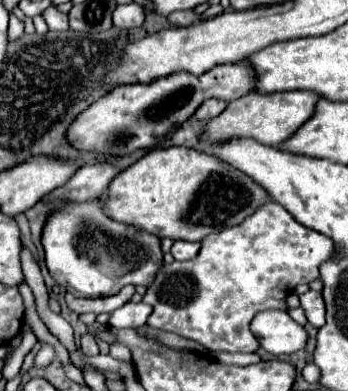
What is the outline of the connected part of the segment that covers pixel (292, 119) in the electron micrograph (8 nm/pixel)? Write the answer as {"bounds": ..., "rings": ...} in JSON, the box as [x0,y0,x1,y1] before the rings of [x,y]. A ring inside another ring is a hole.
{"bounds":[203,90,321,146],"rings":[[[293,90],[293,92],[275,92],[275,94],[261,94],[261,92],[251,92],[245,94],[243,98],[237,98],[229,102],[227,110],[219,114],[219,118],[209,120],[205,134],[203,134],[203,144],[213,142],[219,138],[255,138],[257,142],[263,142],[267,146],[279,146],[281,142],[289,140],[315,112],[315,104],[321,96],[311,90]]]}

